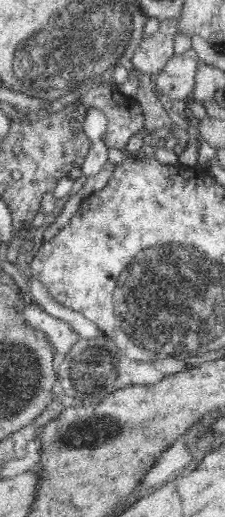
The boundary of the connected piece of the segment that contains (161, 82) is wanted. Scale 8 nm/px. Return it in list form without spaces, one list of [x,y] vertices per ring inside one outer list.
[[[190,45],[184,53],[171,57],[160,73],[152,76],[152,89],[155,88],[159,97],[167,94],[173,101],[192,96],[198,62],[195,47]]]

